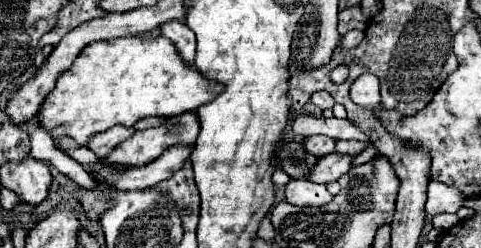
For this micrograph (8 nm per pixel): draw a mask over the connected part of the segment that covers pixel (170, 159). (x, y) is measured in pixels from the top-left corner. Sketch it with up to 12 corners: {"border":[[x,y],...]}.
{"border":[[176,143],[144,167],[94,163],[90,173],[120,191],[170,179],[192,147]]}

